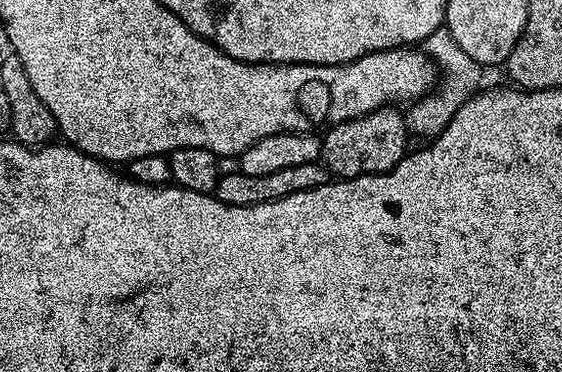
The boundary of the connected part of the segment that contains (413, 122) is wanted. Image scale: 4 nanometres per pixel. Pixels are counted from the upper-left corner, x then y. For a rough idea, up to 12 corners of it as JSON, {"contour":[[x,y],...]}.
{"contour":[[444,25],[421,49],[439,85],[404,113],[405,127],[431,140],[478,89],[483,70]]}

